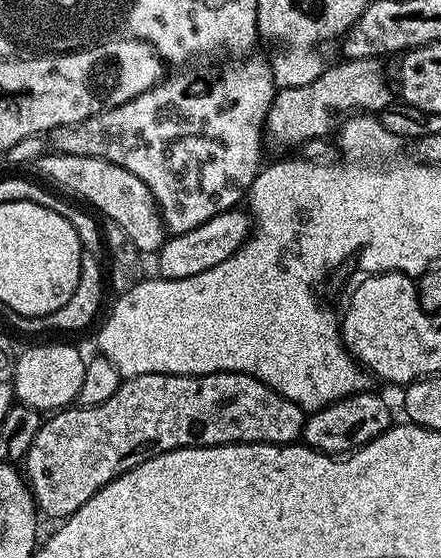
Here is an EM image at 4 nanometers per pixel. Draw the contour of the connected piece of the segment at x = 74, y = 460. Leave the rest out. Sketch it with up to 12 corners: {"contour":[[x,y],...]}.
{"contour":[[147,373],[41,424],[22,472],[66,519],[195,445],[291,445],[306,413],[245,373]]}

